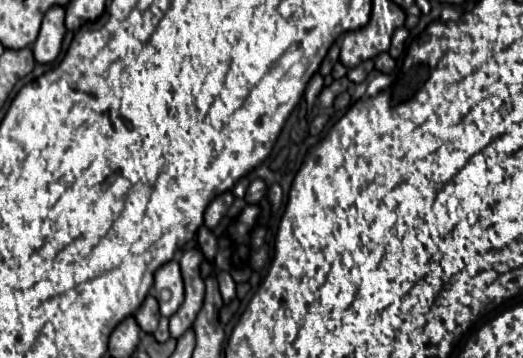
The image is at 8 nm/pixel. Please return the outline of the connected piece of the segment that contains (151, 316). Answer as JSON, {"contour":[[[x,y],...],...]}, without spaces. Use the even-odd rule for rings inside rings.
{"contour":[[[147,296],[145,302],[141,304],[141,308],[135,314],[135,320],[139,324],[139,328],[145,334],[153,334],[157,330],[157,322],[159,322],[159,304],[153,296]]]}

